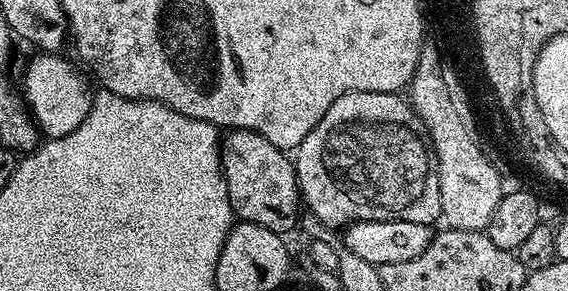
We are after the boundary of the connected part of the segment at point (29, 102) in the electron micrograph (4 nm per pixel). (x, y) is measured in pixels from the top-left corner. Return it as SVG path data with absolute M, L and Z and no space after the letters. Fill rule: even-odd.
M38 53L35 56L35 59L27 65L26 72L22 75L20 94L30 114L33 115L35 123L38 124L39 132L46 139L59 139L68 133L72 133L72 129L76 129L80 125L80 121L84 121L84 117L88 117L92 102L92 91L86 88L81 73L68 60L61 59L63 57L61 54Z

